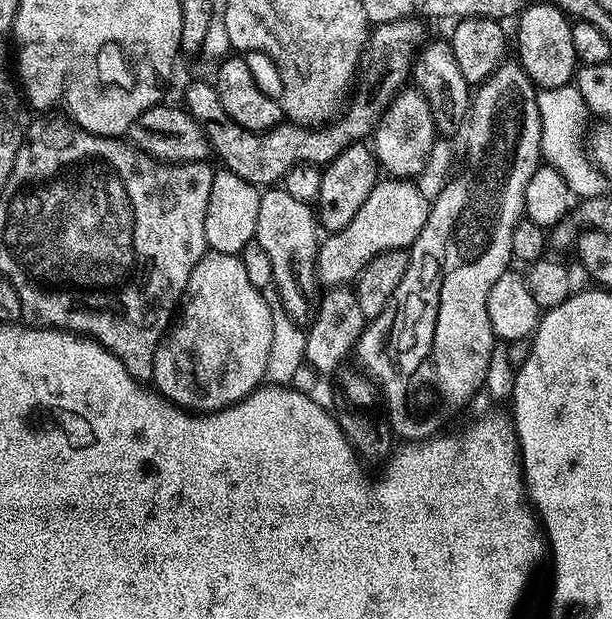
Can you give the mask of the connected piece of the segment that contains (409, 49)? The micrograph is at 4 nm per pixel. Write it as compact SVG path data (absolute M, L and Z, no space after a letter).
M410 18L379 24L370 31L357 63L355 87L352 89L353 101L346 106L345 113L338 120L330 119L320 126L282 122L268 132L252 132L241 128L229 117L227 110L223 110L223 102L219 102L216 87L205 80L195 81L186 90L184 107L190 116L200 122L201 129L209 140L210 149L225 163L222 165L228 171L239 174L239 178L258 186L276 185L284 181L285 175L298 164L324 166L331 163L343 150L347 150L347 146L374 135L374 129L393 97L406 87L410 79L415 46L420 45L423 40L421 24L420 19Z

